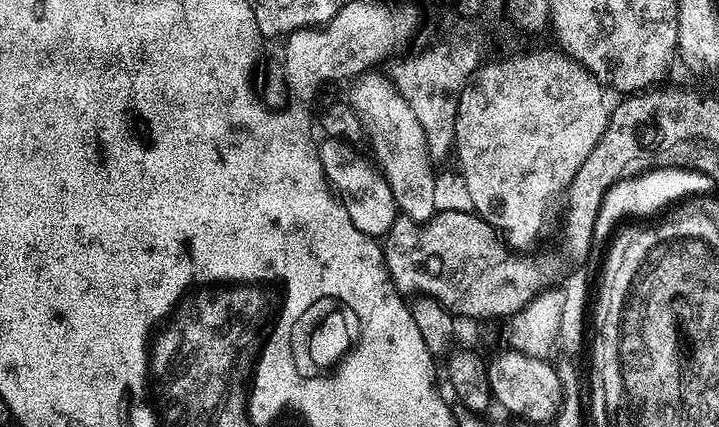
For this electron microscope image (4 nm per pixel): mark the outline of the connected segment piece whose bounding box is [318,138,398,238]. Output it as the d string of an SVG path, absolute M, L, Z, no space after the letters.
M324 138L318 144L324 176L338 193L350 214L350 222L362 230L362 234L382 238L396 221L398 209L387 181L373 165L367 164L356 153L357 149L346 140Z

